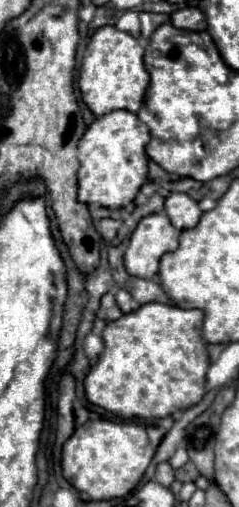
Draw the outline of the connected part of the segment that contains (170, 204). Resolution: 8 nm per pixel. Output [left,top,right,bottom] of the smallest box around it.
[165,193,203,231]

